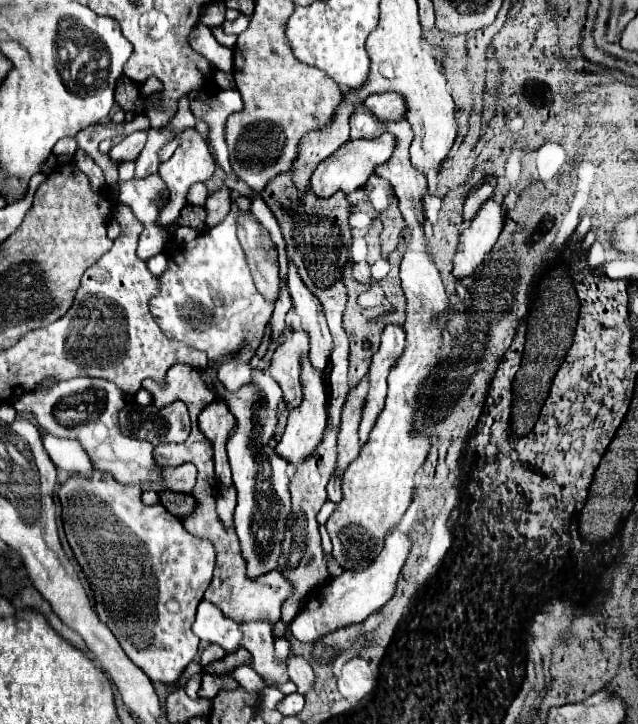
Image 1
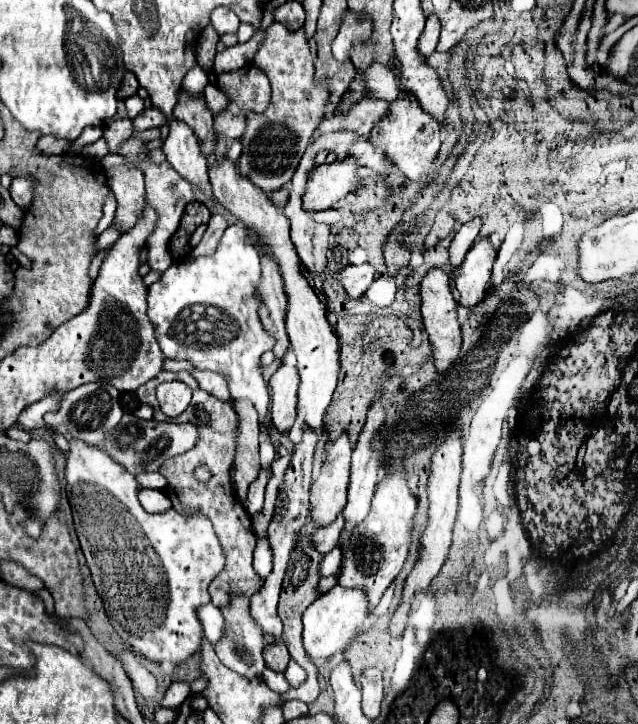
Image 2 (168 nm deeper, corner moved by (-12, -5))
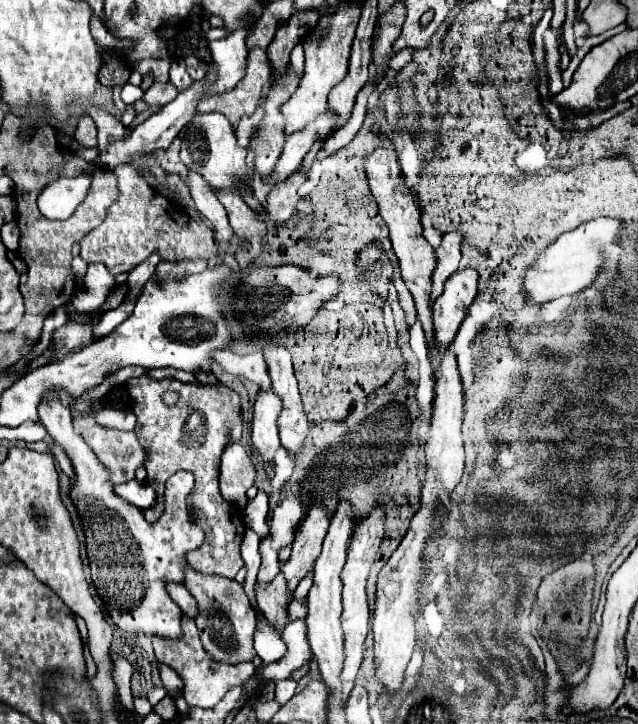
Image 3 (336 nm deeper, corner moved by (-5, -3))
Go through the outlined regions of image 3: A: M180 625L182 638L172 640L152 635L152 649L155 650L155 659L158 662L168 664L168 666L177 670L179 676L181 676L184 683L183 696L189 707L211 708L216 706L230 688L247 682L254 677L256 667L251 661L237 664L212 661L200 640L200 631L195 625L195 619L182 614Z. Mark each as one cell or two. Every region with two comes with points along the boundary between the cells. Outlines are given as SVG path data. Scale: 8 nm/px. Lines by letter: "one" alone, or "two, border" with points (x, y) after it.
A: one

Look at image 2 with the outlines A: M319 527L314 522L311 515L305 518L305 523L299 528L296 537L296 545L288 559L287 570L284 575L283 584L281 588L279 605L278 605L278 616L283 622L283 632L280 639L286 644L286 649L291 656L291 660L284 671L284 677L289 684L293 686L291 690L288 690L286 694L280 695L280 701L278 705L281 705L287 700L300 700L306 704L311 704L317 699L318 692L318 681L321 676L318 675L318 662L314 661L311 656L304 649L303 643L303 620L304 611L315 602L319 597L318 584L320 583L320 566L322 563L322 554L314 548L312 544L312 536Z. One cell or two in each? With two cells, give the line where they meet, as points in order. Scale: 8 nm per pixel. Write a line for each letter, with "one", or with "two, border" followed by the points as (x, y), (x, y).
A: two, border (291, 659), (304, 671), (303, 681), (293, 687)

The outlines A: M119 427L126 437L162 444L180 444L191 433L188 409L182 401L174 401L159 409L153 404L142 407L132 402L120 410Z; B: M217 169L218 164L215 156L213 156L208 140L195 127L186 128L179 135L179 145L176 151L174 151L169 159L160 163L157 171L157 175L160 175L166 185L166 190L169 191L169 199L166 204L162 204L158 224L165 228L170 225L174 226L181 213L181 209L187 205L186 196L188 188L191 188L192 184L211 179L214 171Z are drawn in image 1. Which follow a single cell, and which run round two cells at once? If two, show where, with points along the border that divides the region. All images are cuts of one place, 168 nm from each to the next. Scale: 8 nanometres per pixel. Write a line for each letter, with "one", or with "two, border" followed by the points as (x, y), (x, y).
A: one
B: one

